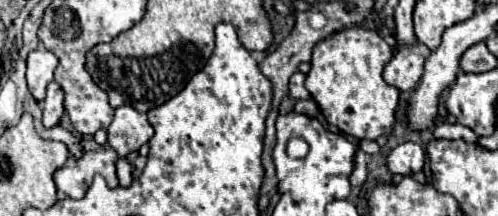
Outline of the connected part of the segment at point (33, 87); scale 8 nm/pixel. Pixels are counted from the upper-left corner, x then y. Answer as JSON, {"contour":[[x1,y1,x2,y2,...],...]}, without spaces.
{"contour":[[38,48,28,54,26,62,28,62,28,70,26,70,28,90,42,104,44,96,46,96,46,86,54,80,54,70,58,66,58,58,50,50]]}

